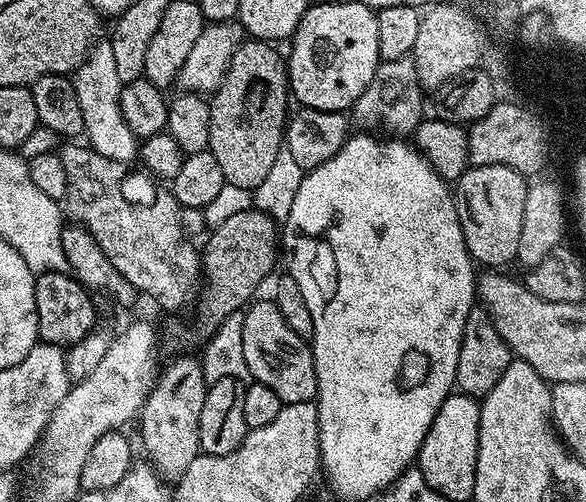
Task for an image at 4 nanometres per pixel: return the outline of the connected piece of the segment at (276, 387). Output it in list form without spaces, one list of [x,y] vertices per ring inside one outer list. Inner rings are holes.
[[[270,298],[261,299],[244,310],[242,340],[251,378],[261,385],[269,385],[285,405],[312,402],[317,396],[317,373],[308,340],[297,337],[297,333],[289,329],[275,302]]]

